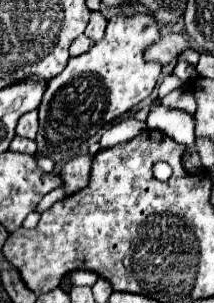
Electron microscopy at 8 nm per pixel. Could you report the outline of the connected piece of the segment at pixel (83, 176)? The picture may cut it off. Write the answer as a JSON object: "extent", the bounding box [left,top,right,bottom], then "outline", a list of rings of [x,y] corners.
{"extent":[61,154,93,194],"outline":[[[87,154],[87,156],[77,156],[77,158],[69,160],[69,162],[63,166],[61,178],[63,178],[63,182],[65,182],[63,190],[65,190],[67,194],[75,194],[77,190],[83,190],[83,188],[89,184],[91,162],[93,162],[93,158]]]}

